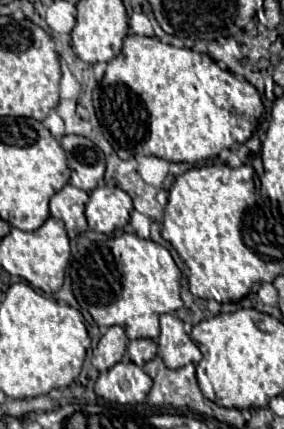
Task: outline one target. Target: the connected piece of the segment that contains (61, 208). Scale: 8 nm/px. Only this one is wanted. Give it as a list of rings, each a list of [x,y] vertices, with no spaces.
[[[70,183],[58,193],[54,193],[50,199],[50,213],[52,217],[64,221],[70,239],[76,239],[80,233],[88,229],[88,223],[84,217],[86,201],[88,201],[88,193],[72,187]]]

